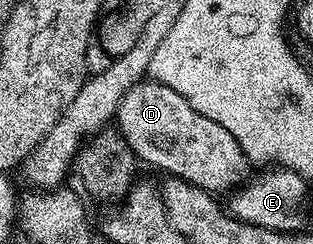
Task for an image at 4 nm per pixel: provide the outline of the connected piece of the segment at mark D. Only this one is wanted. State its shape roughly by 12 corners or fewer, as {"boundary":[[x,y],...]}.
{"boundary":[[151,79],[116,123],[137,162],[213,195],[249,180],[234,135]]}

